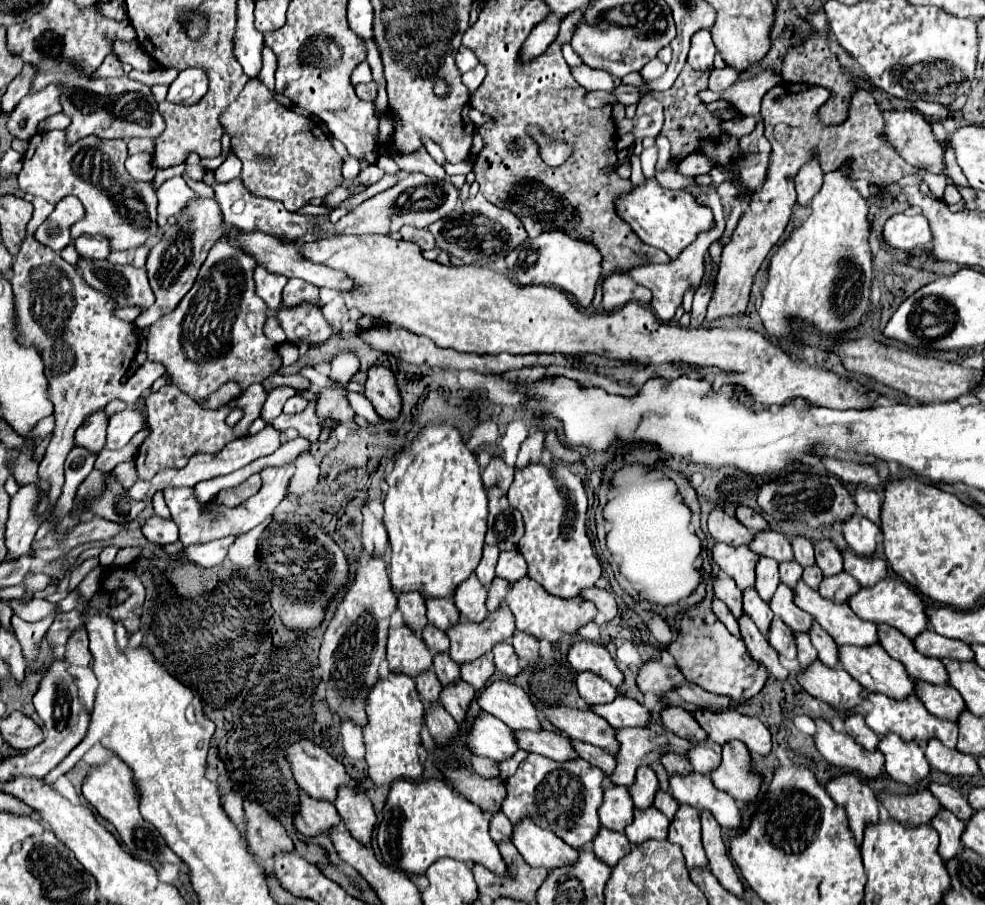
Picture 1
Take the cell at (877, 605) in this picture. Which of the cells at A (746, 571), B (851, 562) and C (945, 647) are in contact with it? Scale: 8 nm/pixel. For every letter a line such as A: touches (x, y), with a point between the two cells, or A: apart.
A: apart
B: touches (875, 583)
C: touches (919, 633)

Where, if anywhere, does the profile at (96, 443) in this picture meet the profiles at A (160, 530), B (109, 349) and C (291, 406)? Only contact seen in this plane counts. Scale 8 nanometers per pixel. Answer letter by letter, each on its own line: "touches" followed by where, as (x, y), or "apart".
A: apart
B: touches (83, 421)
C: apart

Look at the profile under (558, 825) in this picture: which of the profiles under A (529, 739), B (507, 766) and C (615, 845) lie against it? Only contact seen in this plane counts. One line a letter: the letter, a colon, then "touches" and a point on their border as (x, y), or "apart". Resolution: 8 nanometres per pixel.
A: touches (552, 758)
B: touches (517, 767)
C: touches (595, 834)

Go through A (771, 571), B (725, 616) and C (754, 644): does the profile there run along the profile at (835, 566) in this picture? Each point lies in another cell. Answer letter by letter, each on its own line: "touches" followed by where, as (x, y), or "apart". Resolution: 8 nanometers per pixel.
A: apart
B: apart
C: apart

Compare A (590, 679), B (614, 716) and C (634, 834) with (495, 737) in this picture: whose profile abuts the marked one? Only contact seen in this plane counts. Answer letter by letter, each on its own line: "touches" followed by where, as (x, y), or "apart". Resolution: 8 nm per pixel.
A: apart
B: apart
C: apart

